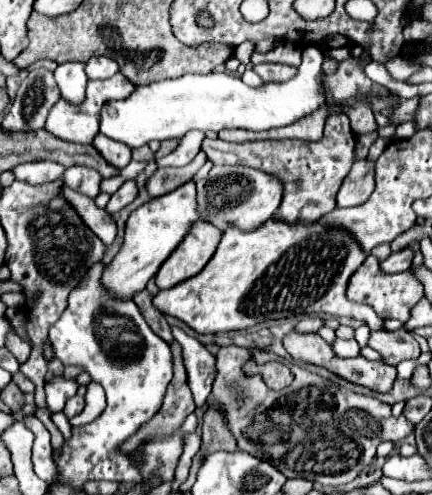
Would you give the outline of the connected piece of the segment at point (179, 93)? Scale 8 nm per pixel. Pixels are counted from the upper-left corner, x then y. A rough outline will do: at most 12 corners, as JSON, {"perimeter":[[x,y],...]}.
{"perimeter":[[324,54],[288,82],[230,72],[138,86],[100,134],[140,148],[190,130],[270,130],[328,100]]}

